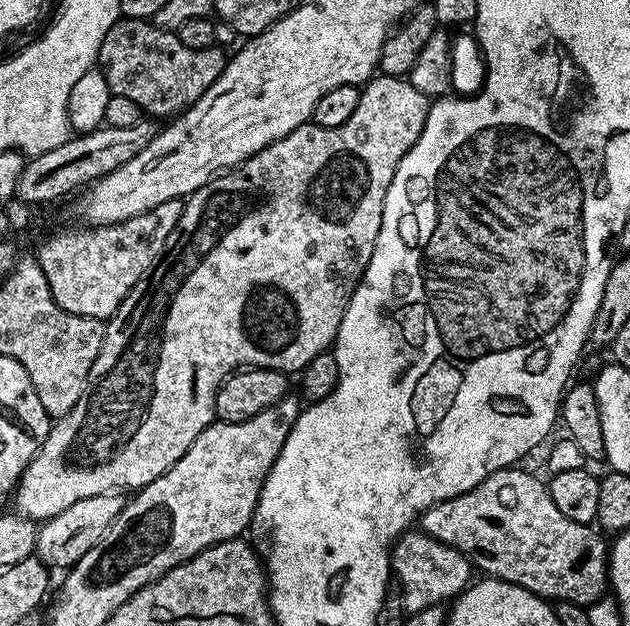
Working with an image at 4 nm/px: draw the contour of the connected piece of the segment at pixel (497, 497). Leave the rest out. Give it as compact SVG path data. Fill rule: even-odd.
M513 466L498 470L478 482L474 490L466 490L466 494L458 494L452 500L435 504L422 513L418 521L419 527L438 542L458 549L479 571L480 568L484 571L481 573L485 577L517 584L530 590L535 596L543 596L549 602L565 600L591 606L597 600L605 599L610 588L610 548L606 540L604 544L605 537L593 525L570 522L570 518L566 518L566 514L562 514L562 510L554 506L554 498L550 498L547 483L522 469L523 467Z

